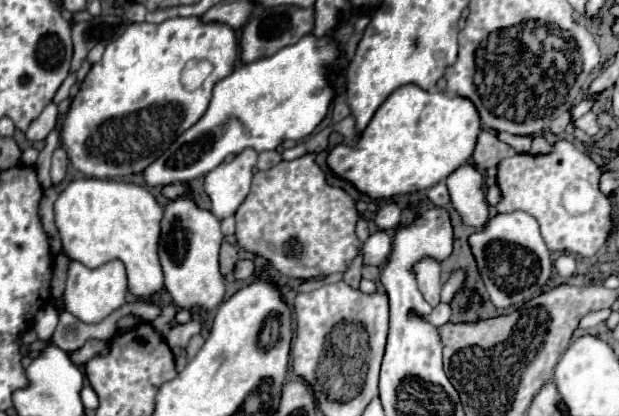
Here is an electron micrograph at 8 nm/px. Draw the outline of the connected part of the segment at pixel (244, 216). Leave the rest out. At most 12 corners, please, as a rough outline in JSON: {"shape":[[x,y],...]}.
{"shape":[[306,153],[258,171],[240,247],[300,281],[364,245],[352,197]]}

